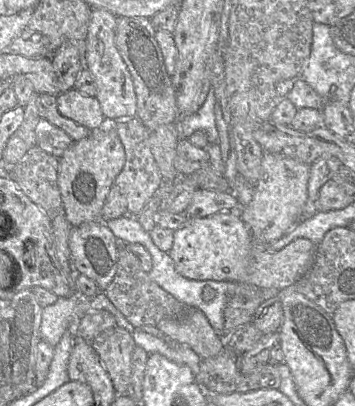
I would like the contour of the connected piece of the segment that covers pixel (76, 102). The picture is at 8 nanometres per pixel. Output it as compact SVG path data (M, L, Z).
M73 88L57 96L60 114L86 127L90 131L100 130L108 124L99 101Z

